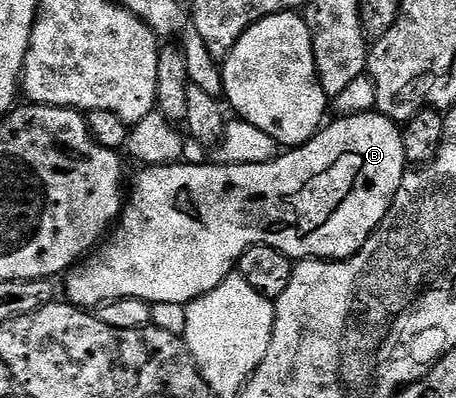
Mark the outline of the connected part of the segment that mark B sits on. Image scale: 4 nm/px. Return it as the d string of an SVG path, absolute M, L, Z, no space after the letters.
M373 109L357 115L336 117L317 131L309 143L303 143L301 147L293 147L277 154L269 163L188 163L181 161L167 165L148 165L136 175L136 180L131 180L130 194L127 196L124 209L120 213L114 230L85 258L77 262L67 272L62 283L62 291L66 294L67 302L73 307L81 309L96 309L101 303L109 303L115 299L145 299L147 303L178 303L187 305L193 303L198 297L210 293L223 279L233 274L234 268L239 264L242 253L254 245L270 245L282 253L286 253L289 259L299 261L302 259L348 259L351 255L357 255L366 245L376 226L386 217L398 189L402 185L406 174L406 160L404 158L404 136L401 128L392 119L381 115Z

